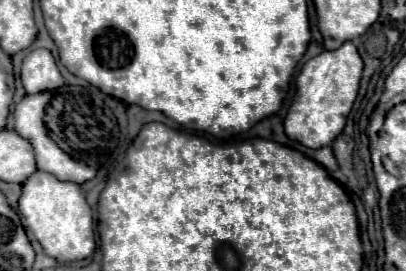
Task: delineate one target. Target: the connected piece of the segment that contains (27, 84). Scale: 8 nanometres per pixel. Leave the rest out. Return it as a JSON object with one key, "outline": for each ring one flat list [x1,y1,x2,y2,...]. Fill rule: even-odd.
{"outline":[[44,48,32,50,24,58,20,80,26,94,38,94,44,90,56,90,64,86,64,78,58,72,54,56,50,54,50,50,44,50]]}

